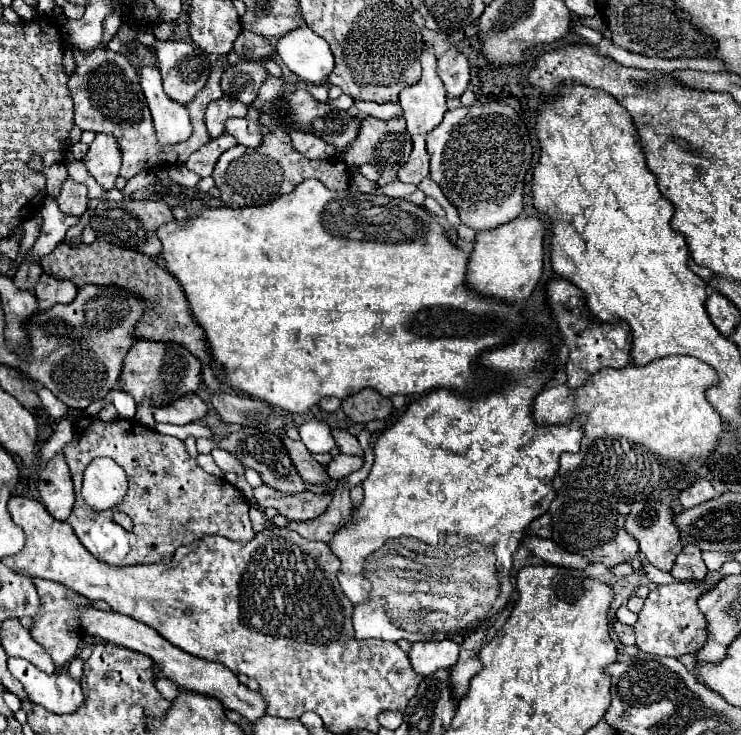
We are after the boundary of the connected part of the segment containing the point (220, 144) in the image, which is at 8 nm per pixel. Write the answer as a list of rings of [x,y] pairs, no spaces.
[[[222,134],[222,136],[214,138],[214,140],[210,140],[208,144],[204,144],[200,150],[196,150],[196,152],[188,158],[186,168],[192,170],[192,172],[196,172],[196,174],[202,176],[202,178],[204,178],[204,176],[212,176],[212,170],[214,170],[214,166],[216,166],[216,162],[218,162],[220,154],[226,152],[228,148],[236,146],[236,144],[238,144],[238,142],[236,142],[230,134]]]

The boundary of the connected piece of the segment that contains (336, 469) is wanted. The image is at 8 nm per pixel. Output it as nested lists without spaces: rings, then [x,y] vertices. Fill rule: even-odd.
[[[338,454],[330,460],[330,464],[324,466],[326,474],[334,480],[340,480],[340,478],[346,478],[348,474],[360,470],[364,464],[364,460],[360,456],[346,456],[346,454]]]

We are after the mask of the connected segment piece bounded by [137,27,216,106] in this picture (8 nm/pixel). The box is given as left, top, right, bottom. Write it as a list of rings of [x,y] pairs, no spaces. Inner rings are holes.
[[[142,28],[138,30],[137,40],[145,46],[153,46],[158,54],[158,68],[162,74],[162,84],[164,84],[164,92],[168,94],[168,98],[180,102],[180,104],[188,104],[192,102],[192,98],[204,88],[212,66],[216,62],[216,56],[210,56],[206,52],[202,52],[198,46],[194,44],[186,44],[186,42],[159,42],[154,38],[152,28]]]

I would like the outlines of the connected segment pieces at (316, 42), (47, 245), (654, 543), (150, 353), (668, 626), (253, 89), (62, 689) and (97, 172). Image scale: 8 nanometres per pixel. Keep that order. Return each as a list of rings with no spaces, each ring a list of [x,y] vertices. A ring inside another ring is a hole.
[[[308,26],[286,32],[276,40],[274,48],[288,70],[304,82],[322,84],[334,68],[330,46]]]
[[[46,197],[40,209],[43,218],[42,230],[33,247],[28,251],[27,257],[32,261],[38,261],[56,248],[58,242],[64,240],[66,230],[76,226],[80,216],[68,216],[58,212],[58,205],[51,197]]]
[[[636,502],[630,510],[630,514],[626,516],[626,532],[630,536],[634,536],[638,540],[638,546],[640,546],[640,552],[660,570],[664,572],[670,572],[672,566],[674,566],[674,560],[678,556],[678,552],[682,550],[682,542],[680,542],[680,536],[678,536],[678,528],[674,524],[674,514],[668,506],[664,504],[640,504]]]
[[[136,340],[130,346],[130,352],[124,358],[120,384],[116,384],[118,390],[128,392],[136,400],[136,416],[134,420],[140,424],[146,424],[148,428],[154,426],[154,408],[168,406],[170,402],[192,394],[198,390],[202,382],[202,366],[196,356],[186,352],[186,348],[180,348],[180,344],[152,344],[150,340]]]
[[[674,582],[650,590],[644,608],[638,612],[638,620],[632,626],[636,634],[636,646],[648,654],[674,656],[674,658],[698,652],[708,638],[708,620],[698,608],[698,598],[706,592],[708,588],[696,582]],[[698,630],[700,630],[700,638],[694,638]]]
[[[242,60],[222,74],[220,86],[226,96],[234,96],[236,100],[250,106],[256,100],[258,90],[266,78],[268,70],[260,62]]]
[[[16,656],[8,658],[8,668],[12,676],[22,682],[28,698],[52,714],[72,714],[84,702],[80,682],[68,672],[44,674],[28,660]]]
[[[96,134],[82,162],[86,170],[96,178],[96,182],[104,188],[104,192],[114,188],[122,162],[122,154],[118,154],[118,142],[114,140],[114,136]]]

